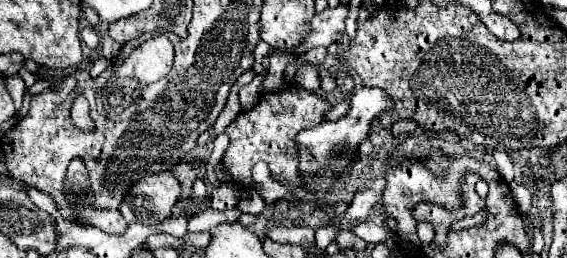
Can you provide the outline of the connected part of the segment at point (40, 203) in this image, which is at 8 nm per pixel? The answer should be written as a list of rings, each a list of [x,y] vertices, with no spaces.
[[[30,188],[28,195],[32,202],[38,207],[57,207],[56,203],[48,195],[36,190],[36,188]]]

